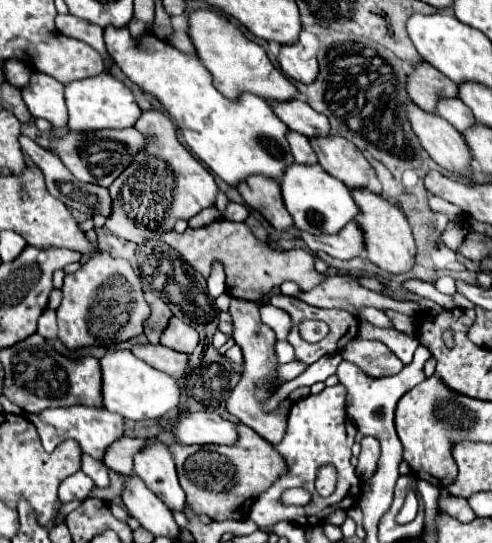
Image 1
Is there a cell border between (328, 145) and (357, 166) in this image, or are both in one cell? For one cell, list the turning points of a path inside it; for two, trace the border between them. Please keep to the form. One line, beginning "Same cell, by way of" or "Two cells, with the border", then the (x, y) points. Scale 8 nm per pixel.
Same cell, by way of (342, 157)

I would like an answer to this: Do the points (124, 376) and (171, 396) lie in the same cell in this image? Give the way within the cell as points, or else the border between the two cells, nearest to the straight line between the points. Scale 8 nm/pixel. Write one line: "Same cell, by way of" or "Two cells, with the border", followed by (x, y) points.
Same cell, by way of (146, 389)

